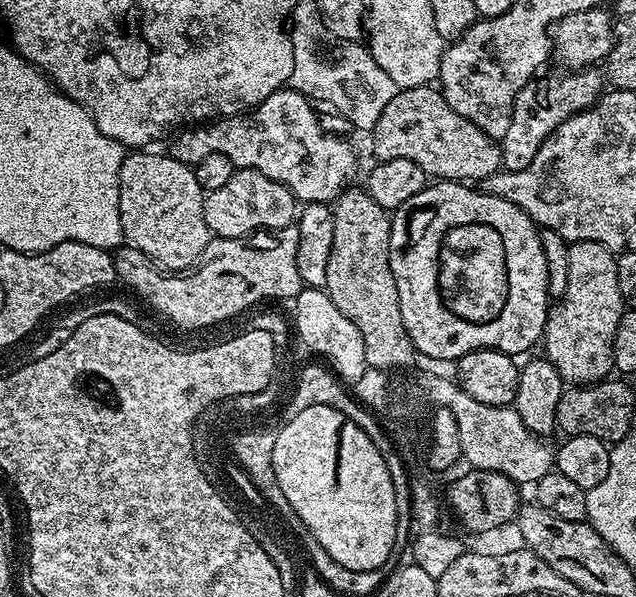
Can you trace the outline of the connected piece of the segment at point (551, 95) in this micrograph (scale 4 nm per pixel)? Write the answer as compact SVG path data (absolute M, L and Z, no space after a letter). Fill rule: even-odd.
M578 67L573 71L562 71L559 77L542 77L530 81L521 89L514 100L512 123L508 123L508 135L500 142L502 150L502 169L505 172L520 171L536 159L536 151L573 113L579 113L595 105L604 92L604 77L594 67ZM542 77L542 78L541 78Z

